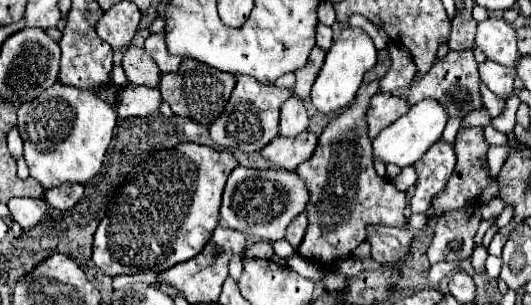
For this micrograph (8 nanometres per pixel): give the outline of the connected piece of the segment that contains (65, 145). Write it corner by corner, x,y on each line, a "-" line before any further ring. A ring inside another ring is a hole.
54,83
40,99
18,109
16,127
24,139
24,159
30,167
30,177
44,189
60,187
62,183
88,183
102,167
114,125
116,111
100,95

